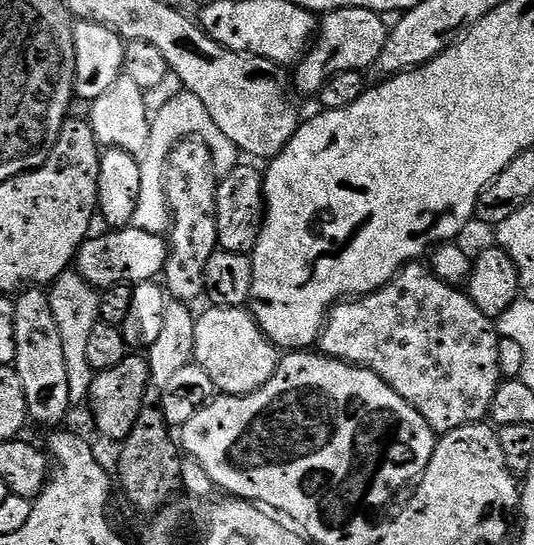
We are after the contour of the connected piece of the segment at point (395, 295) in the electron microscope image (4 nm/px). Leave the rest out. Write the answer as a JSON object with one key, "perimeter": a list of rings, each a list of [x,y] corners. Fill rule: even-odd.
{"perimeter":[[[415,262],[406,265],[378,291],[335,304],[326,317],[317,347],[324,356],[357,364],[359,368],[371,368],[426,419],[436,434],[445,434],[489,417],[496,390],[504,379],[500,370],[499,339],[495,321],[486,316],[461,287],[447,284],[425,263]]]}

